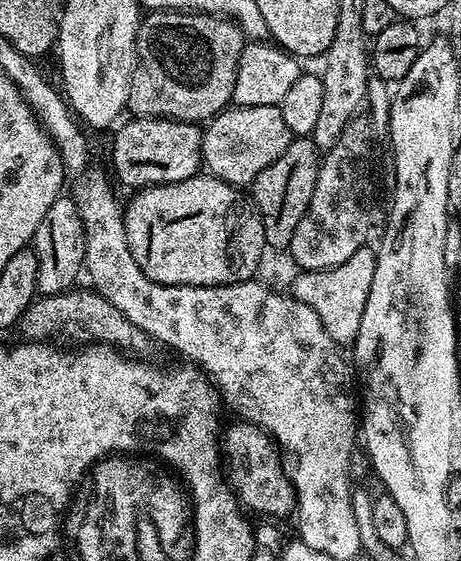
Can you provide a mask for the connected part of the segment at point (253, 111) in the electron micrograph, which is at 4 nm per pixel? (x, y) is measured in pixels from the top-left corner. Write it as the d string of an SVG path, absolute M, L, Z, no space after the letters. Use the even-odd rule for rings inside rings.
M279 105L228 106L217 116L212 116L202 129L203 164L210 175L226 184L250 186L286 148L291 145L292 134L281 118Z

